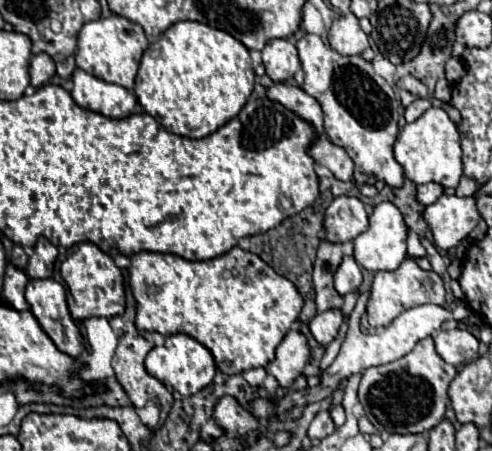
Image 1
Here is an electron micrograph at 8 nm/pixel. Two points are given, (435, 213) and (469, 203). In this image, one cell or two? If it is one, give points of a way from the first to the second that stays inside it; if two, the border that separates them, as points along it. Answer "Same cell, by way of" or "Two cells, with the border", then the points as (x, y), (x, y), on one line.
Same cell, by way of (448, 207)

